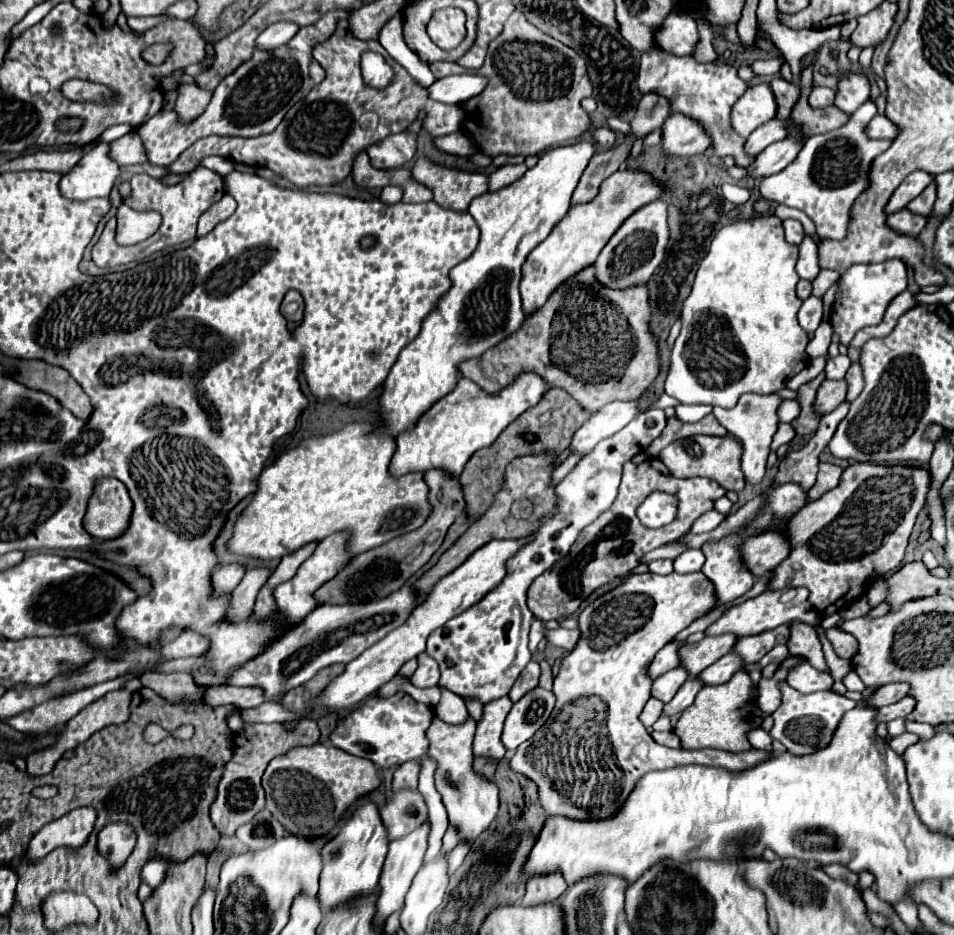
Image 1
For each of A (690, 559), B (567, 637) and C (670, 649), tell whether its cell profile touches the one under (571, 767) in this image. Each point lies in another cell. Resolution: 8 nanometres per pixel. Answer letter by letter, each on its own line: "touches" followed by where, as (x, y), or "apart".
A: touches (687, 572)
B: touches (577, 639)
C: touches (654, 657)

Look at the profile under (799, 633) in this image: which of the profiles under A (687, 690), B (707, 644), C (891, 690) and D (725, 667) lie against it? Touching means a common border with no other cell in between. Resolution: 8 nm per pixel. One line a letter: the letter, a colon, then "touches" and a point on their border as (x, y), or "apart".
A: apart
B: apart
C: apart
D: apart

